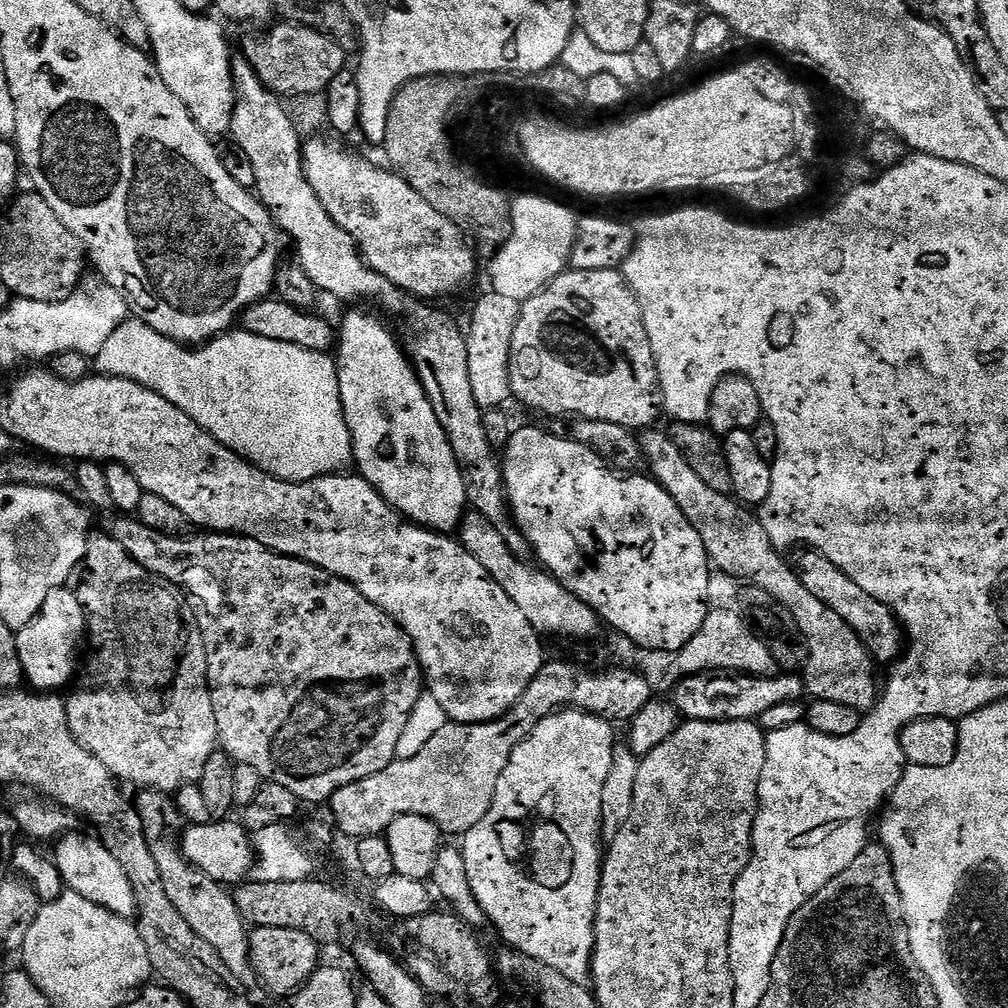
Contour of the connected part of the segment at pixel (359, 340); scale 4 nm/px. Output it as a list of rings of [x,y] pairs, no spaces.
[[[352,310],[352,313],[344,320],[344,325],[338,328],[338,348],[340,344],[340,356],[335,357],[336,369],[338,370],[338,382],[340,383],[340,397],[342,398],[342,406],[344,407],[344,417],[346,418],[346,426],[352,435],[352,455],[354,464],[359,475],[363,476],[366,482],[370,482],[370,486],[374,488],[380,497],[394,509],[400,513],[406,520],[418,524],[422,528],[428,528],[431,532],[443,532],[452,534],[459,529],[461,520],[466,515],[466,509],[469,507],[468,495],[466,494],[466,482],[462,478],[462,472],[458,466],[458,462],[454,458],[454,450],[450,446],[450,442],[446,438],[446,432],[442,430],[442,422],[438,422],[438,414],[434,414],[434,406],[430,406],[430,398],[424,392],[424,387],[420,384],[420,379],[416,376],[416,372],[412,369],[412,361],[408,358],[408,353],[396,341],[396,336],[379,320],[376,316],[367,316],[364,312],[356,312],[360,310]]]

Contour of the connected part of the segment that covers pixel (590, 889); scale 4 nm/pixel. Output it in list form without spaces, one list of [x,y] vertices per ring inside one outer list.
[[[561,710],[553,716],[548,716],[524,741],[510,754],[510,762],[506,762],[506,770],[502,770],[502,778],[498,778],[496,793],[487,814],[463,837],[462,851],[466,862],[466,874],[470,877],[470,890],[474,890],[474,898],[484,911],[487,923],[493,924],[500,931],[509,949],[526,954],[530,958],[538,958],[538,962],[546,962],[546,966],[554,966],[566,974],[566,978],[581,982],[589,979],[592,970],[592,951],[594,950],[594,930],[596,929],[596,899],[600,893],[600,870],[602,867],[602,829],[600,815],[602,814],[602,785],[610,774],[610,766],[614,758],[614,750],[618,746],[616,732],[611,723],[603,716],[595,716],[589,712]]]

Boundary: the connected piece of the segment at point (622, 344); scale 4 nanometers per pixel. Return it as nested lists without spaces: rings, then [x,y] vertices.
[[[572,268],[564,271],[561,276],[556,276],[542,291],[521,303],[518,326],[514,326],[514,334],[510,342],[510,386],[512,395],[517,401],[520,399],[526,407],[533,408],[536,412],[545,412],[545,417],[548,418],[581,416],[582,418],[594,418],[598,422],[615,422],[617,426],[626,426],[633,430],[651,428],[657,423],[656,419],[662,416],[662,401],[656,359],[650,350],[650,340],[646,334],[640,303],[636,301],[632,287],[624,280],[623,271],[615,268],[606,270]]]

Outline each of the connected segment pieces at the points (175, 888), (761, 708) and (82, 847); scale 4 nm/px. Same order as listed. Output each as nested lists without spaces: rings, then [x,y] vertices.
[[[151,790],[141,791],[137,796],[140,797],[137,798],[136,805],[134,804],[134,811],[140,817],[140,827],[143,828],[144,837],[150,846],[150,854],[154,854],[154,862],[158,864],[158,874],[162,876],[162,886],[166,886],[166,895],[170,898],[170,903],[174,905],[174,910],[178,910],[178,914],[182,914],[182,918],[186,918],[190,930],[194,930],[194,934],[198,934],[198,938],[202,938],[202,942],[209,944],[218,954],[218,958],[222,958],[228,975],[233,981],[241,980],[244,984],[255,985],[257,983],[256,973],[252,970],[248,953],[249,929],[238,914],[238,906],[232,901],[232,892],[214,878],[202,874],[202,870],[198,870],[182,855],[178,839],[182,832],[182,817],[179,810],[176,809],[175,799],[171,795]]]
[[[716,669],[684,677],[670,691],[670,703],[685,721],[702,724],[756,722],[766,710],[805,699],[804,681],[796,674],[752,676],[730,669]]]
[[[69,830],[55,841],[56,853],[54,859],[58,866],[58,874],[62,874],[64,887],[67,891],[86,898],[86,902],[94,902],[106,910],[125,918],[136,915],[136,899],[134,898],[134,886],[130,886],[130,880],[118,866],[118,860],[110,854],[103,839],[95,835],[83,836],[77,830]]]

